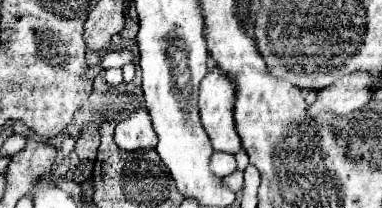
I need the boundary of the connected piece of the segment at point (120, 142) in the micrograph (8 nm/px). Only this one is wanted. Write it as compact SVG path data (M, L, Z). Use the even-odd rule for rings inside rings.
M138 109L128 119L118 123L114 139L116 139L116 145L126 151L154 149L156 147L156 133L150 125L148 111Z

